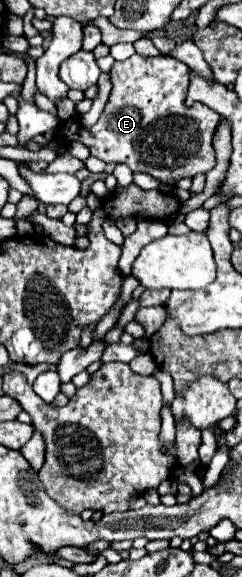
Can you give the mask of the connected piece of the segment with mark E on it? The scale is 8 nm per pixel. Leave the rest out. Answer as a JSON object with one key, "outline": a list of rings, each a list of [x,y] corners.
{"outline":[[[133,54],[131,58],[123,62],[115,62],[111,70],[111,84],[113,90],[109,94],[109,102],[99,118],[99,122],[93,128],[83,128],[79,126],[79,120],[69,118],[63,128],[59,128],[57,140],[63,140],[65,144],[79,140],[85,146],[89,146],[91,156],[103,160],[103,162],[113,162],[113,164],[127,164],[133,172],[147,172],[155,176],[157,180],[171,184],[179,182],[181,178],[193,178],[195,174],[207,174],[215,166],[215,150],[213,150],[213,132],[219,124],[219,114],[207,108],[205,104],[191,104],[187,106],[187,82],[191,80],[189,68],[171,58],[171,56],[141,56]]]}

